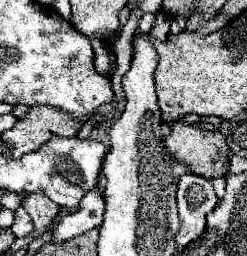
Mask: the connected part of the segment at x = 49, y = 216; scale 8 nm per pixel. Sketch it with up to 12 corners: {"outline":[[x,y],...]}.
{"outline":[[29,194],[23,208],[35,232],[43,232],[59,212],[45,194]]}

